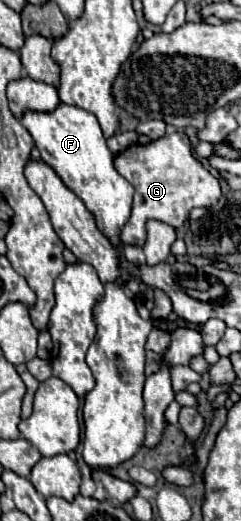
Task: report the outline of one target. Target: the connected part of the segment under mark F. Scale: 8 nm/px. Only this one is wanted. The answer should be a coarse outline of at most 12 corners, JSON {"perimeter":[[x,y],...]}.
{"perimeter":[[63,103],[21,123],[41,159],[123,249],[133,185],[97,117]]}

